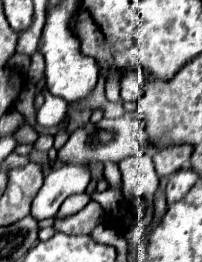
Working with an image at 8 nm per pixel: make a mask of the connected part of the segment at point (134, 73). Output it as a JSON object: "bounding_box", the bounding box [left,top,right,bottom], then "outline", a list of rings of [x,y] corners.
{"bounding_box":[120,70,146,102],"outline":[[[128,70],[122,78],[122,90],[120,96],[124,102],[138,102],[140,96],[144,94],[144,84],[146,84],[146,76],[138,70]]]}

